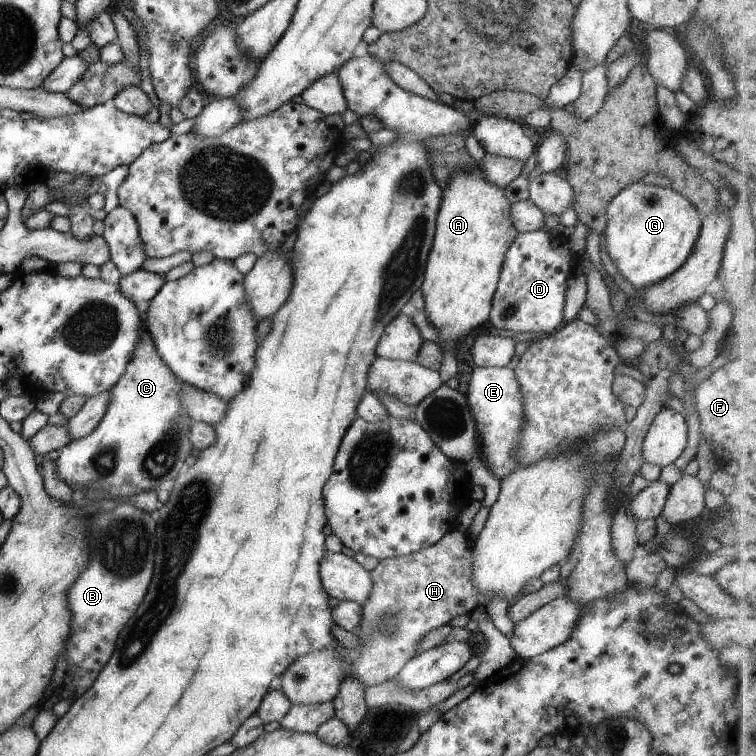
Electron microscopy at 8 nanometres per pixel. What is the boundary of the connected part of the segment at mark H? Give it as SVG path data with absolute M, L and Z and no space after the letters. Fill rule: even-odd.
M458 529L445 532L437 542L408 555L387 557L378 561L370 570L373 581L368 599L361 605L361 618L355 634L360 640L357 647L336 644L333 649L311 651L294 660L281 674L281 691L292 705L316 705L331 701L337 692L340 680L347 675L360 680L365 687L378 685L396 676L408 658L417 654L418 642L430 630L447 625L459 614L469 616L482 604L482 596L476 593L472 572L470 540Z

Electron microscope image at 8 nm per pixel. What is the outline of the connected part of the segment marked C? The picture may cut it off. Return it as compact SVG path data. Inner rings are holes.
M143 322L143 332L139 333L136 338L132 355L130 356L129 362L125 365L124 371L117 379L117 382L107 391L109 393L107 408L105 408L105 412L99 419L97 426L92 428L92 431L89 432L87 436L81 437L80 439L71 439L58 450L59 454L56 460L54 460L57 476L59 476L67 486L81 486L81 488L100 489L103 492L107 491L111 496L115 495L125 498L125 496L129 497L143 491L157 490L159 482L163 482L163 480L174 480L178 473L183 470L183 461L190 455L190 450L193 448L189 438L190 426L193 421L186 413L185 407L180 403L180 398L178 397L180 394L180 384L178 383L178 379L176 379L176 376L169 370L169 367L157 354L152 338L147 334L147 332L145 332L144 326L145 324Z

